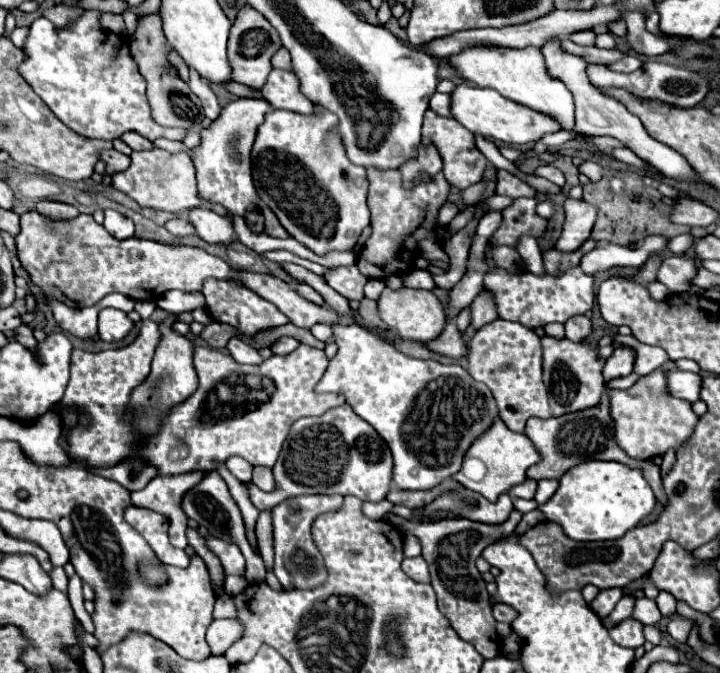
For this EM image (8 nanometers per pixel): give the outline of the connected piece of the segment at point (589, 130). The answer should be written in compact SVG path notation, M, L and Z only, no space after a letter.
M550 38L548 42L544 42L544 46L540 48L544 62L546 62L546 70L552 78L560 80L566 84L566 88L572 92L574 96L574 104L576 104L576 126L572 130L560 130L556 134L550 134L548 138L542 138L540 142L544 142L548 148L560 146L564 142L568 142L570 138L580 136L612 136L616 140L620 140L622 144L626 144L636 156L640 156L644 162L648 162L650 166L654 166L656 170L660 170L664 176L682 180L682 182L692 182L692 168L688 166L688 162L684 162L684 158L680 158L680 154L676 154L672 148L656 142L654 138L648 136L648 132L642 128L642 122L630 114L622 102L618 102L616 98L606 96L600 88L596 88L590 78L588 78L588 62L576 54L570 54L566 50L562 50L562 42L560 38Z

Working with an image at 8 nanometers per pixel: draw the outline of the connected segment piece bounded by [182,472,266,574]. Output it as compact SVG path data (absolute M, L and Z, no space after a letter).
M218 472L206 474L202 478L202 482L184 496L182 508L184 508L184 512L186 512L188 518L192 518L200 526L206 526L208 534L212 534L214 538L220 538L224 542L234 542L236 546L240 546L240 552L246 558L246 572L248 574L266 574L262 558L252 552L252 548L250 548L250 544L248 544L248 540L244 536L244 524L242 524L240 508L234 504L234 498L230 496L228 486L226 486L226 482L222 480L222 476Z

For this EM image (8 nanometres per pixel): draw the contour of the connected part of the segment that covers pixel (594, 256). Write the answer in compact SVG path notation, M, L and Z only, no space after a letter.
M660 235L648 236L643 243L643 246L630 250L624 246L598 246L592 252L584 254L580 260L580 268L586 274L596 274L602 270L610 270L614 266L634 266L640 268L644 264L644 260L648 260L648 256L655 250L661 251L667 249L669 238Z

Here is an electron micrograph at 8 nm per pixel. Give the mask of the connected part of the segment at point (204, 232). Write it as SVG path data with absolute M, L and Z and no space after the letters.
M200 206L200 210L184 212L184 218L194 224L196 234L210 244L234 244L238 240L230 216L218 216L210 208Z

